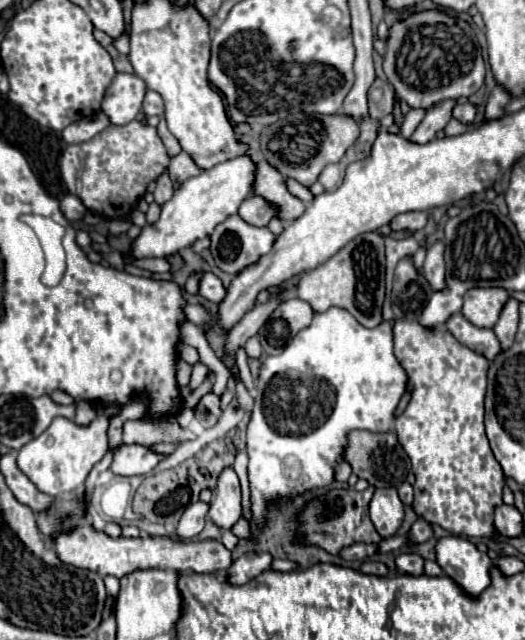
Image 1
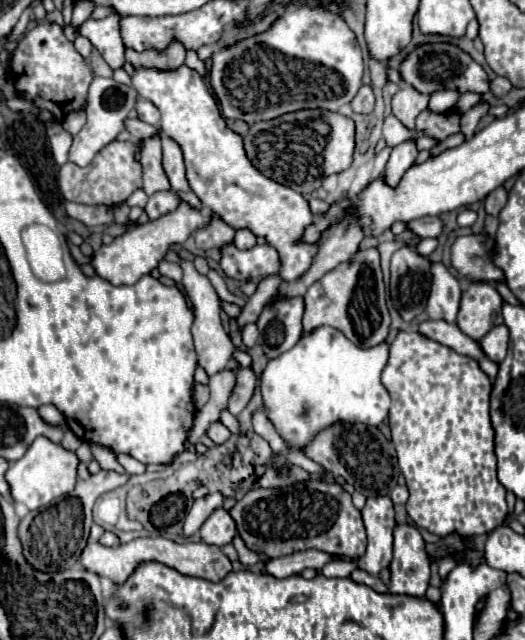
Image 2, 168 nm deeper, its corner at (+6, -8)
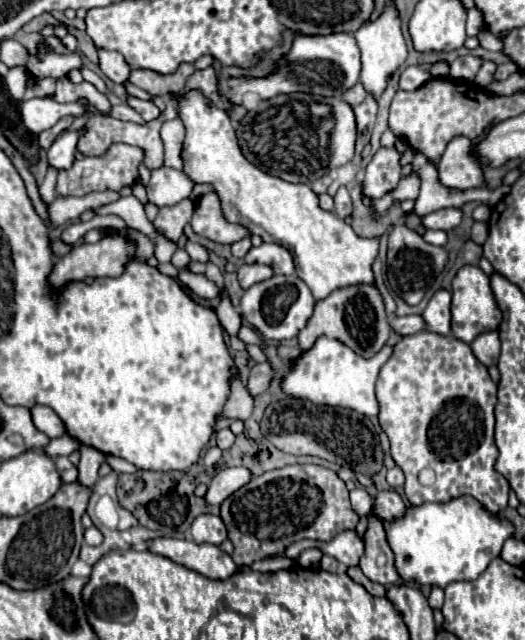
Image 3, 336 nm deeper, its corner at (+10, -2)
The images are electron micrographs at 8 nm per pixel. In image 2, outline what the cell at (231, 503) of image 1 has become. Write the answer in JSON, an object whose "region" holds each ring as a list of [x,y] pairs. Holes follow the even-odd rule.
{"region":[[[218,508],[208,516],[208,520],[200,528],[200,536],[206,544],[226,546],[236,536],[236,524],[224,508]]]}

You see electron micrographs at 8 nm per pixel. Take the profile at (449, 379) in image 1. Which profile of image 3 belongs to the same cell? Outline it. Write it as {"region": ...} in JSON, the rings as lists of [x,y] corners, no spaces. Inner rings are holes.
{"region":[[[418,332],[412,336],[402,336],[394,346],[392,356],[380,368],[376,382],[376,396],[380,402],[380,426],[390,438],[392,458],[396,466],[402,468],[406,476],[404,494],[412,506],[422,506],[426,502],[446,504],[460,496],[472,496],[490,514],[500,514],[508,504],[508,480],[494,470],[498,458],[498,448],[494,444],[494,406],[496,406],[496,384],[492,382],[488,370],[480,360],[476,360],[472,348],[458,340],[456,336]],[[430,468],[436,472],[436,480],[424,486],[418,476],[420,470]]]}

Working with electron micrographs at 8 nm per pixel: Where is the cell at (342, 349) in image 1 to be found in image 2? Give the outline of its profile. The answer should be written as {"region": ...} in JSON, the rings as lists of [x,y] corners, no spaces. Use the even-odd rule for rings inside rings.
{"region":[[[322,326],[308,336],[302,336],[292,350],[268,362],[262,374],[262,398],[266,414],[274,422],[282,438],[294,448],[302,448],[304,444],[310,442],[310,438],[318,430],[332,426],[334,422],[362,422],[370,426],[380,426],[388,418],[390,410],[388,390],[380,382],[380,374],[386,362],[388,362],[388,344],[378,344],[374,348],[364,350],[354,346],[342,332]]]}

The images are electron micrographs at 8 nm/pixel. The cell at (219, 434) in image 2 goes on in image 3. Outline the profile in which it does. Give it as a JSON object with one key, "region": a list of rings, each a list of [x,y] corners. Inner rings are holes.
{"region":[[[220,428],[216,432],[216,444],[218,444],[218,448],[226,450],[226,448],[232,446],[232,442],[234,442],[234,434],[230,432],[230,428]]]}

